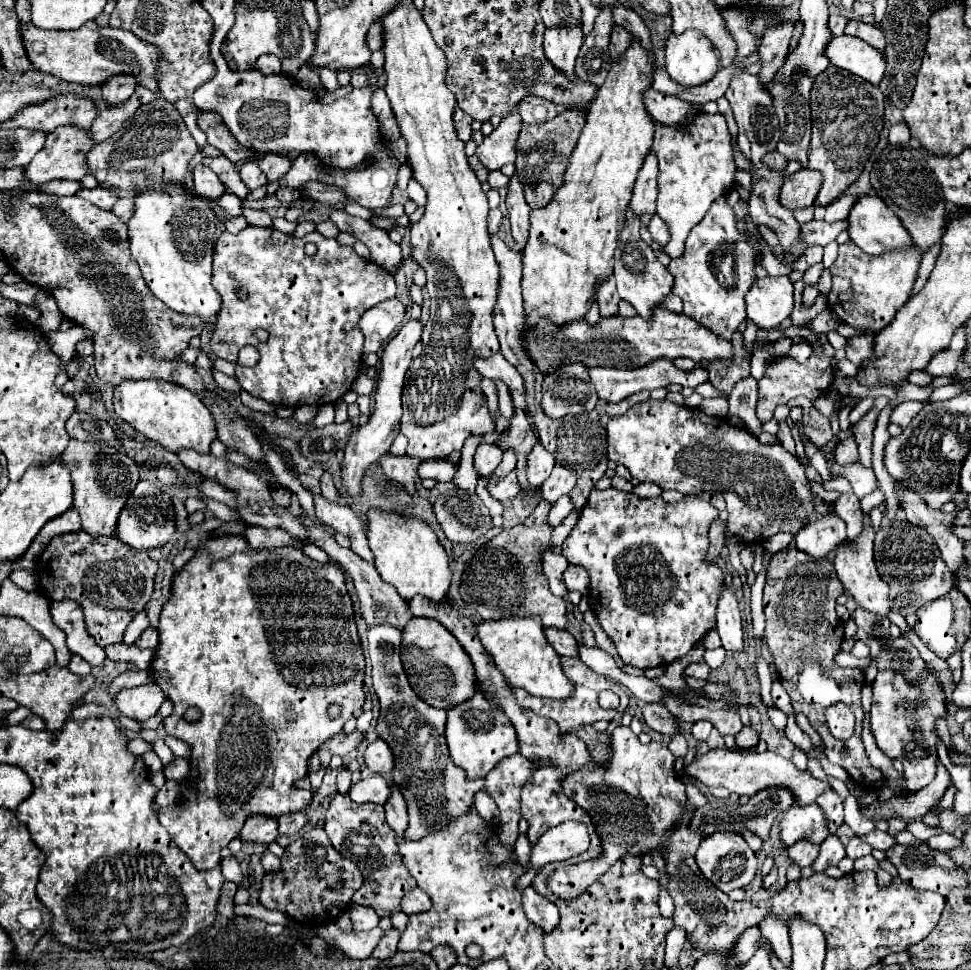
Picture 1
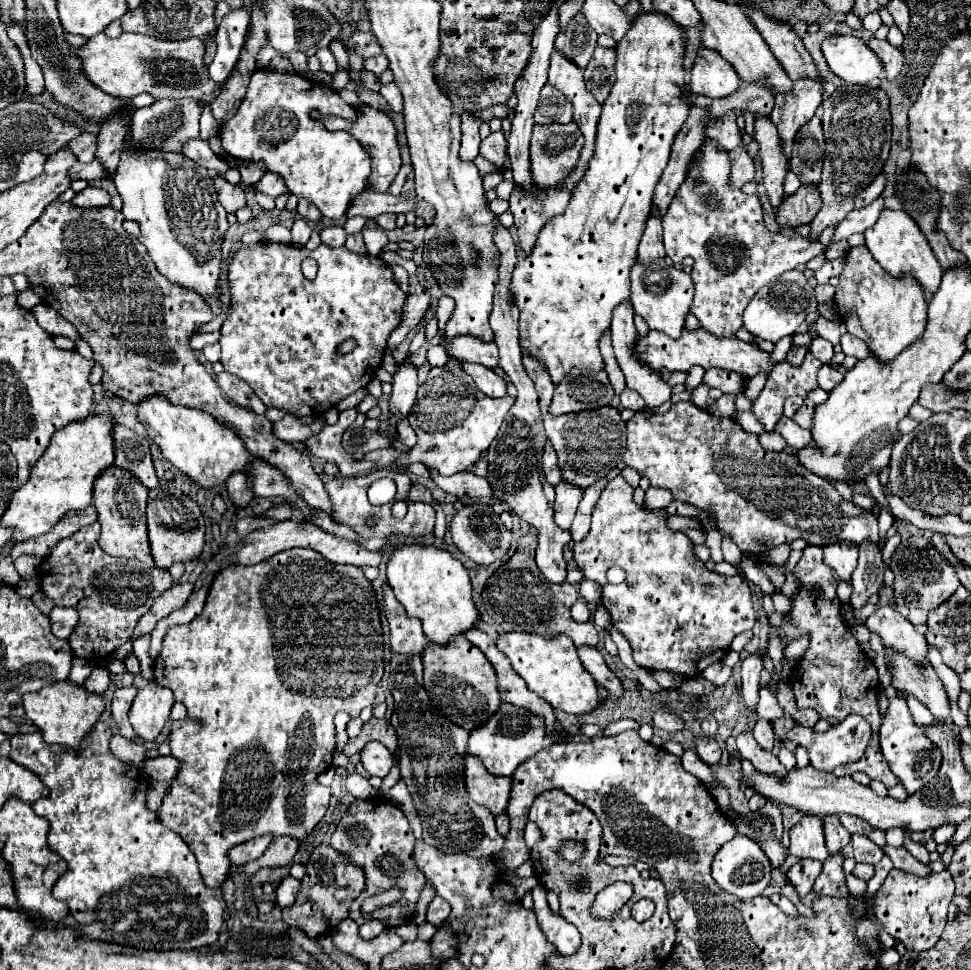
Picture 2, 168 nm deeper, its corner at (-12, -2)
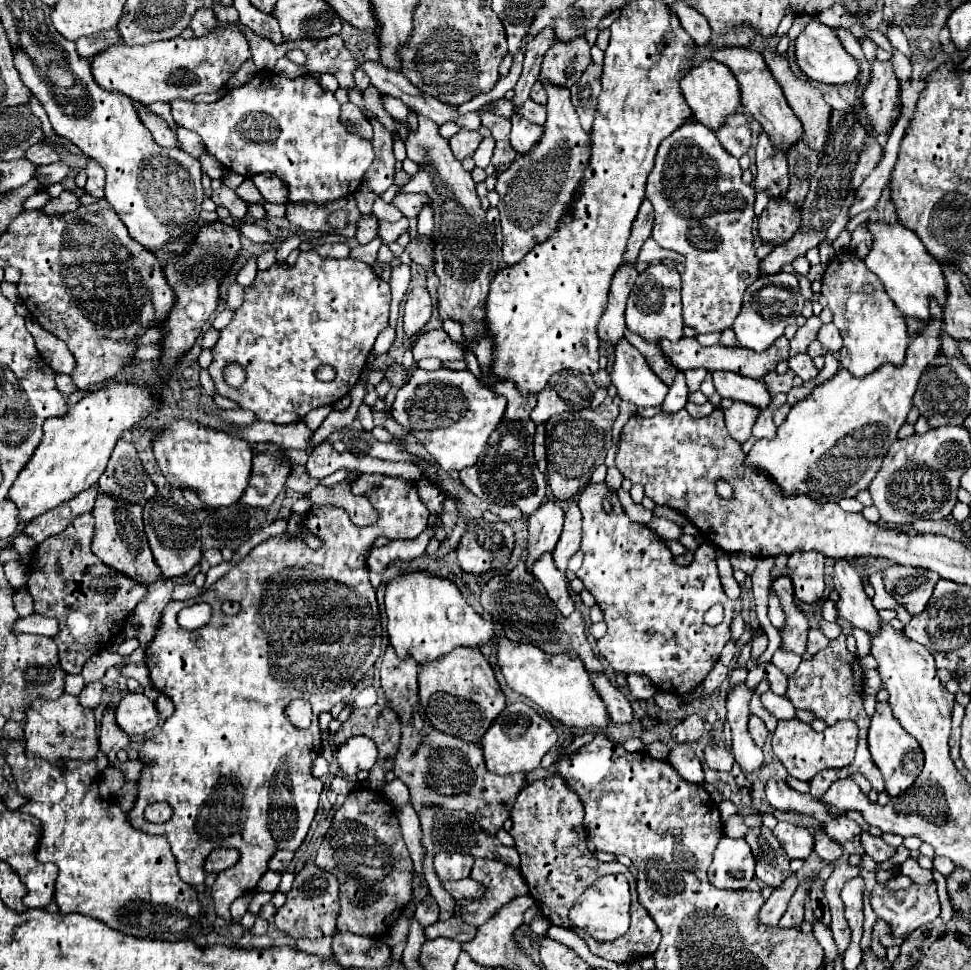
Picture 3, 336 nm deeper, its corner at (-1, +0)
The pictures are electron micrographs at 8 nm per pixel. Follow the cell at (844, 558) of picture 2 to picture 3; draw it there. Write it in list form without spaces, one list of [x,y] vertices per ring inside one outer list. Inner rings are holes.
[[[843,557],[833,563],[833,583],[839,593],[837,609],[839,615],[851,621],[855,627],[865,629],[867,633],[875,633],[879,629],[879,615],[873,607],[871,599],[863,591],[863,581],[857,569]]]

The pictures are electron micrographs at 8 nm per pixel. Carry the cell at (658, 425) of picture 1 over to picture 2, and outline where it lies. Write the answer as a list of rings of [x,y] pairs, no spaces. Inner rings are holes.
[[[680,401],[664,415],[638,411],[626,423],[626,427],[628,443],[624,451],[624,463],[636,469],[640,477],[648,477],[652,487],[668,489],[676,501],[710,511],[716,517],[718,531],[730,537],[746,555],[756,557],[776,545],[790,545],[796,539],[804,539],[810,545],[852,543],[860,547],[862,543],[872,543],[878,547],[882,543],[878,533],[878,517],[874,513],[842,499],[832,483],[810,473],[796,461],[796,457],[788,455],[786,451],[772,453],[762,449],[758,435],[746,433],[732,417],[716,417],[710,411],[696,407],[694,403]]]

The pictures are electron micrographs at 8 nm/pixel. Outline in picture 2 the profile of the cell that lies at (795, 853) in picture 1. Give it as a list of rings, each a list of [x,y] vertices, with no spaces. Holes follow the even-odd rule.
[[[802,859],[800,863],[792,865],[786,871],[788,883],[794,885],[794,889],[798,891],[798,897],[806,897],[812,891],[812,885],[816,881],[816,877],[822,871],[822,863],[820,861],[812,861],[812,859]]]

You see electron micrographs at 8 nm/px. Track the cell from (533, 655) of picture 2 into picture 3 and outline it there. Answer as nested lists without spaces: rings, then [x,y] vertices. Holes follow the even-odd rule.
[[[505,637],[497,641],[497,663],[505,675],[507,685],[539,705],[547,715],[569,727],[605,727],[609,723],[607,709],[593,689],[585,665],[577,653],[549,655],[531,643],[517,643]]]

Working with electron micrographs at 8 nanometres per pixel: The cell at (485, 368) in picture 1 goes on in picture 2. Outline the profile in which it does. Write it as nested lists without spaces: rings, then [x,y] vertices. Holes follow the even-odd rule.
[[[460,335],[450,343],[442,341],[442,347],[458,361],[480,363],[488,369],[494,369],[498,365],[496,343],[486,343],[482,339],[476,339],[474,335]]]

